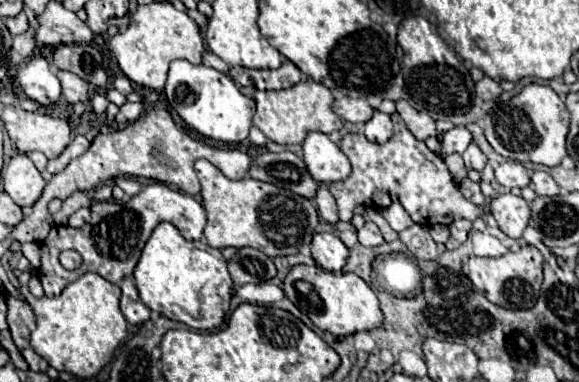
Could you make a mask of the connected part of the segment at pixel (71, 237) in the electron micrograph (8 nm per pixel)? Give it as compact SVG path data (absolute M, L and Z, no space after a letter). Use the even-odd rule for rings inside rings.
M164 183L146 185L138 195L134 195L126 203L126 231L124 231L124 207L122 205L114 201L104 201L104 203L94 203L90 211L92 211L92 221L86 223L84 227L80 229L74 229L70 225L52 227L50 235L40 243L42 267L38 271L38 277L48 297L60 295L68 283L72 283L74 279L82 277L88 271L98 273L112 283L118 283L122 281L122 277L132 275L132 269L136 267L136 261L140 259L140 249L144 247L144 241L148 241L152 229L162 221L176 225L182 237L188 241L202 239L202 231L206 227L204 207L192 195L176 191ZM68 249L78 251L82 257L82 265L74 271L66 271L58 261L58 255Z

